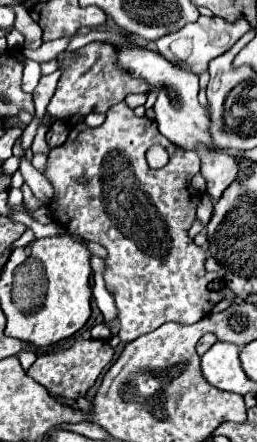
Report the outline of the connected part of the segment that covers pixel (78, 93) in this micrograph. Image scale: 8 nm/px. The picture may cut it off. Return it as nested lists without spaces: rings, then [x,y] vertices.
[[[89,43],[81,49],[81,59],[65,75],[61,75],[55,95],[47,107],[49,115],[57,119],[69,119],[73,115],[89,115],[93,111],[107,113],[113,105],[121,103],[129,93],[147,93],[149,85],[143,79],[133,79],[129,75],[121,75],[117,67],[113,67],[113,45],[109,43]]]

